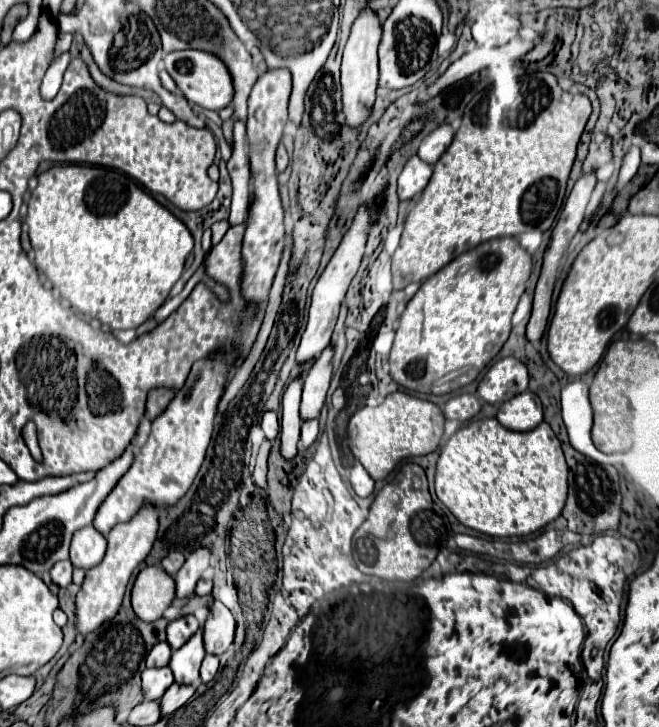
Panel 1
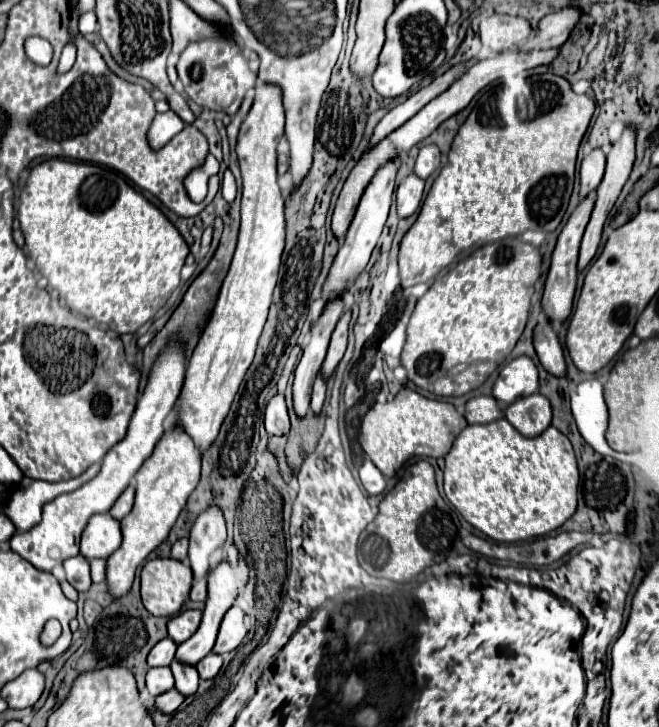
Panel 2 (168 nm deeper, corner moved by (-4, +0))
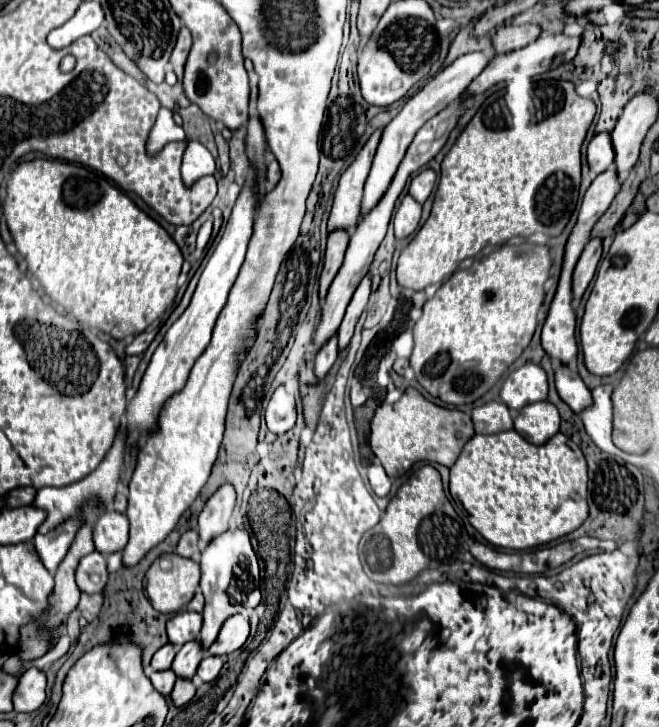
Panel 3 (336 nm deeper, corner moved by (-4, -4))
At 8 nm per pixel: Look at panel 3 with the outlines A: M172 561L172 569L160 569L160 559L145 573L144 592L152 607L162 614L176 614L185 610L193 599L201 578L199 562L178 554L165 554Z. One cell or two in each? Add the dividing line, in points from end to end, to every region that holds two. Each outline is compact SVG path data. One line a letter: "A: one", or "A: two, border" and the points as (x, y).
A: one

